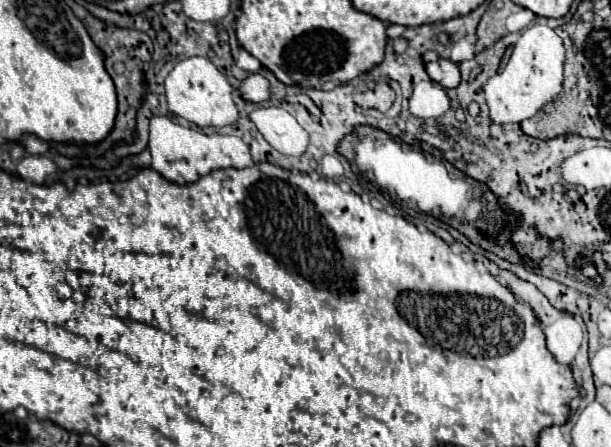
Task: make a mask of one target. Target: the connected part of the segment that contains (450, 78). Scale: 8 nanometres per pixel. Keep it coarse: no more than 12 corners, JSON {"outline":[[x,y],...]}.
{"outline":[[449,59],[427,63],[427,75],[447,89],[461,81],[457,65]]}

